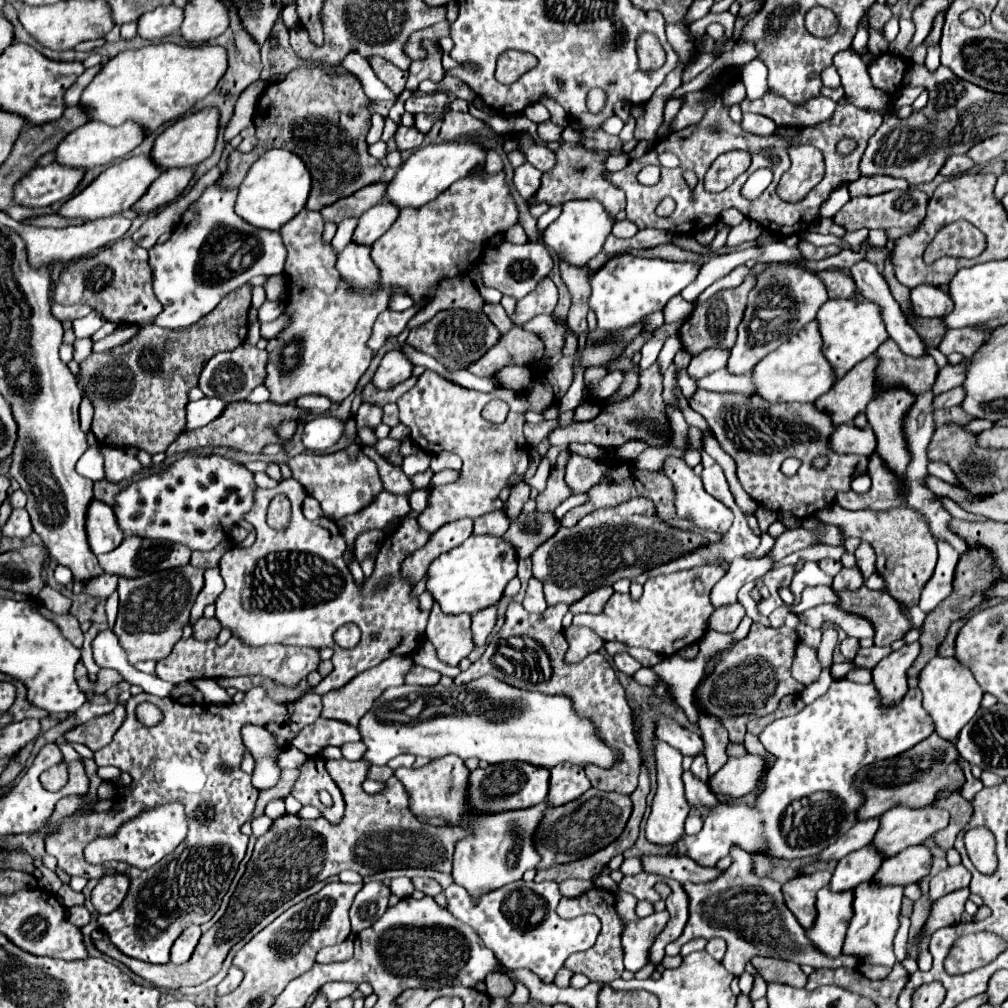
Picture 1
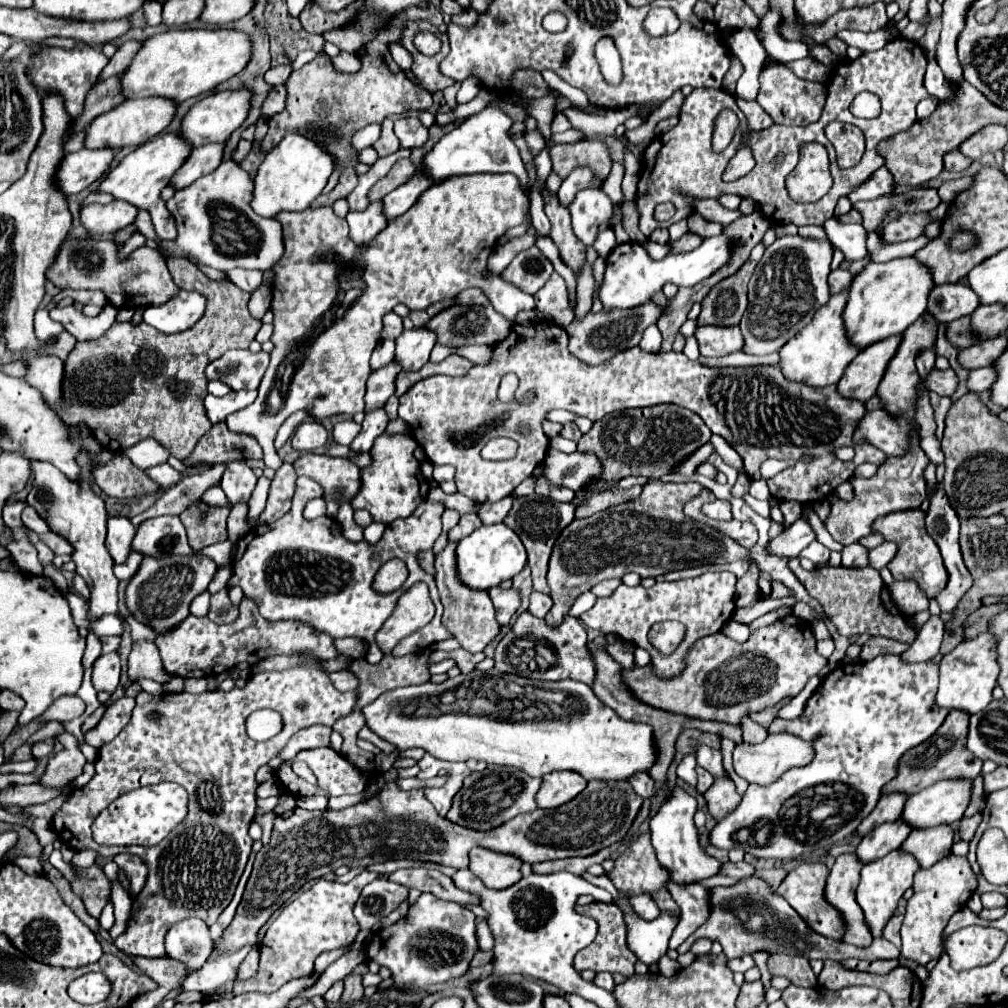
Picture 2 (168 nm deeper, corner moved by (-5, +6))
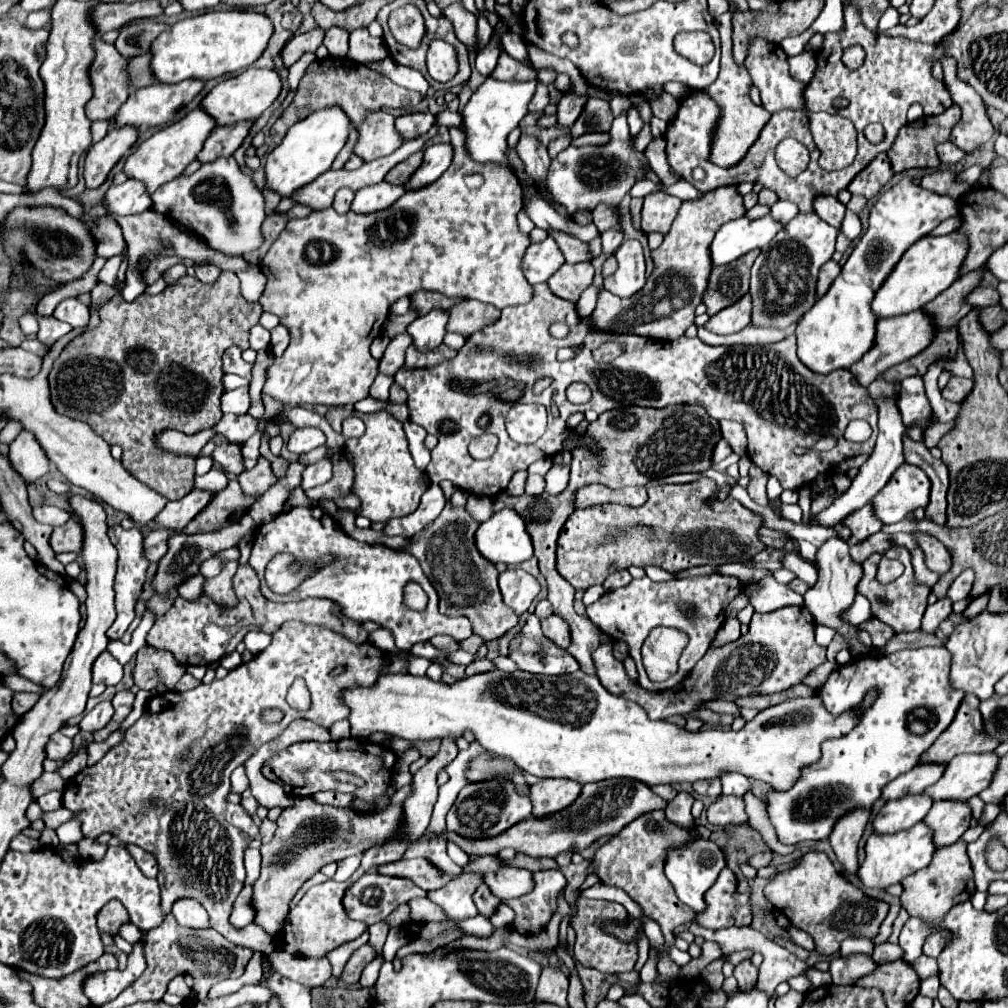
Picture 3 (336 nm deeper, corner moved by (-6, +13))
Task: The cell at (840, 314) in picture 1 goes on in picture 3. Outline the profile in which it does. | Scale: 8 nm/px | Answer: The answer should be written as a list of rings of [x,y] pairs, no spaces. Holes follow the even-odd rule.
[[[952,231],[942,237],[928,235],[920,239],[918,243],[914,243],[914,247],[906,251],[898,267],[894,267],[890,279],[886,279],[886,285],[880,287],[872,303],[874,313],[882,319],[886,315],[902,315],[906,311],[916,311],[918,307],[924,307],[930,299],[940,295],[960,277],[960,267],[966,259],[966,253],[968,237],[962,231]]]

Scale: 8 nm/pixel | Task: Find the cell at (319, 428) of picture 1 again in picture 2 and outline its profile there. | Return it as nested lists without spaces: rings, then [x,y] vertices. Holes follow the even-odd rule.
[[[311,420],[311,422],[303,422],[297,426],[291,438],[291,444],[299,452],[313,452],[317,448],[323,448],[327,444],[327,438],[329,438],[327,428],[321,422]]]

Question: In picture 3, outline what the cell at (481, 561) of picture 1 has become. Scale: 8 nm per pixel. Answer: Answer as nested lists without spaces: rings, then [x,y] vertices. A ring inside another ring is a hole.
[[[502,509],[484,521],[476,531],[476,545],[486,559],[506,565],[524,563],[534,553],[526,523],[512,509]]]

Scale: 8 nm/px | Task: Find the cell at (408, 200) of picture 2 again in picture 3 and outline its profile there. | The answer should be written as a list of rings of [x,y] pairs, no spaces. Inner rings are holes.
[[[436,143],[436,145],[430,145],[426,147],[424,151],[424,163],[420,165],[420,169],[412,175],[412,181],[406,187],[408,189],[420,189],[422,185],[428,185],[432,181],[436,181],[452,163],[452,155],[454,155],[454,149],[452,145],[444,145],[444,143]]]

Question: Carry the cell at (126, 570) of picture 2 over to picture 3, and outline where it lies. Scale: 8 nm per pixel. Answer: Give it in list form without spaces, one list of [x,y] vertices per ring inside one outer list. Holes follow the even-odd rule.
[[[158,527],[150,535],[144,537],[144,555],[146,555],[146,559],[150,559],[150,573],[156,571],[158,561],[162,559],[162,555],[166,555],[166,551],[168,551],[168,537],[172,533],[174,533],[172,529]]]

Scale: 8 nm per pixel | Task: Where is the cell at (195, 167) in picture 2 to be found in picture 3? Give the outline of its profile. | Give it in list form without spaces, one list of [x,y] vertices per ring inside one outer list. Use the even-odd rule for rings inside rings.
[[[238,121],[238,123],[232,123],[232,125],[216,127],[210,133],[210,137],[206,139],[204,149],[200,151],[198,159],[202,163],[208,163],[208,161],[214,161],[218,157],[232,155],[244,143],[244,139],[248,137],[252,125],[254,125],[254,121]]]

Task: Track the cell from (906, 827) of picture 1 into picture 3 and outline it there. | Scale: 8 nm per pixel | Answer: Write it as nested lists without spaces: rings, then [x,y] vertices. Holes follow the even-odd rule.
[[[990,753],[956,755],[938,783],[926,789],[932,799],[970,799],[992,783],[1000,757]]]

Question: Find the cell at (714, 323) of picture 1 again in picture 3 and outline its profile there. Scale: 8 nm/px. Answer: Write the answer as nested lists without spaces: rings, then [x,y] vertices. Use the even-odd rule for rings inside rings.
[[[750,251],[736,259],[730,265],[714,267],[714,275],[710,275],[710,283],[704,295],[704,305],[708,307],[708,315],[716,315],[724,307],[736,303],[742,295],[748,293],[750,287],[750,269],[760,251]]]

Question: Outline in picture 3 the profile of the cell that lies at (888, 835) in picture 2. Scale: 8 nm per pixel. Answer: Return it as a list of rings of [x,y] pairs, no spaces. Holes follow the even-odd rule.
[[[926,793],[904,795],[900,799],[888,801],[880,813],[874,817],[874,829],[882,833],[894,833],[910,829],[914,823],[922,821],[932,807],[932,799]]]

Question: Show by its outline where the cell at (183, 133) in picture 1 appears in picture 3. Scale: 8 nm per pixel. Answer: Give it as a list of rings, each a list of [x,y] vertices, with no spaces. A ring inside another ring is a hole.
[[[250,67],[244,73],[240,73],[238,77],[232,77],[232,79],[226,79],[226,81],[218,83],[204,97],[202,107],[208,115],[212,115],[218,121],[218,125],[236,123],[238,119],[258,119],[276,101],[280,91],[282,91],[282,81],[274,71]]]

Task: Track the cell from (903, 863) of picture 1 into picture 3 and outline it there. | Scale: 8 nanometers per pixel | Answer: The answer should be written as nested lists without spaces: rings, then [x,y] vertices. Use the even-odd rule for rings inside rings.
[[[960,799],[936,801],[928,811],[928,815],[924,817],[924,821],[930,823],[930,829],[934,831],[936,847],[952,845],[954,841],[958,841],[970,827],[970,819],[972,819],[972,809],[968,801]]]

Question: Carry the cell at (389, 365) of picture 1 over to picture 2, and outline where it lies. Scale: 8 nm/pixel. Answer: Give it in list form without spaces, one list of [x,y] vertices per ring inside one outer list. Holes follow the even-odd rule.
[[[427,328],[405,330],[397,340],[395,348],[395,362],[403,370],[419,370],[427,360],[435,346],[435,334]]]

